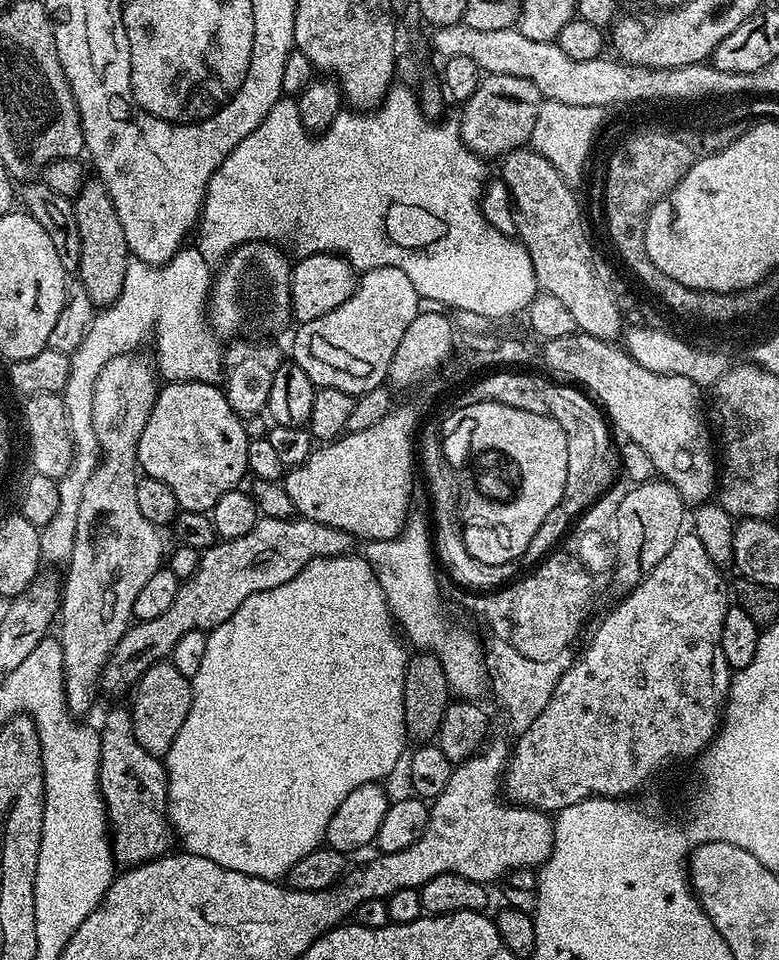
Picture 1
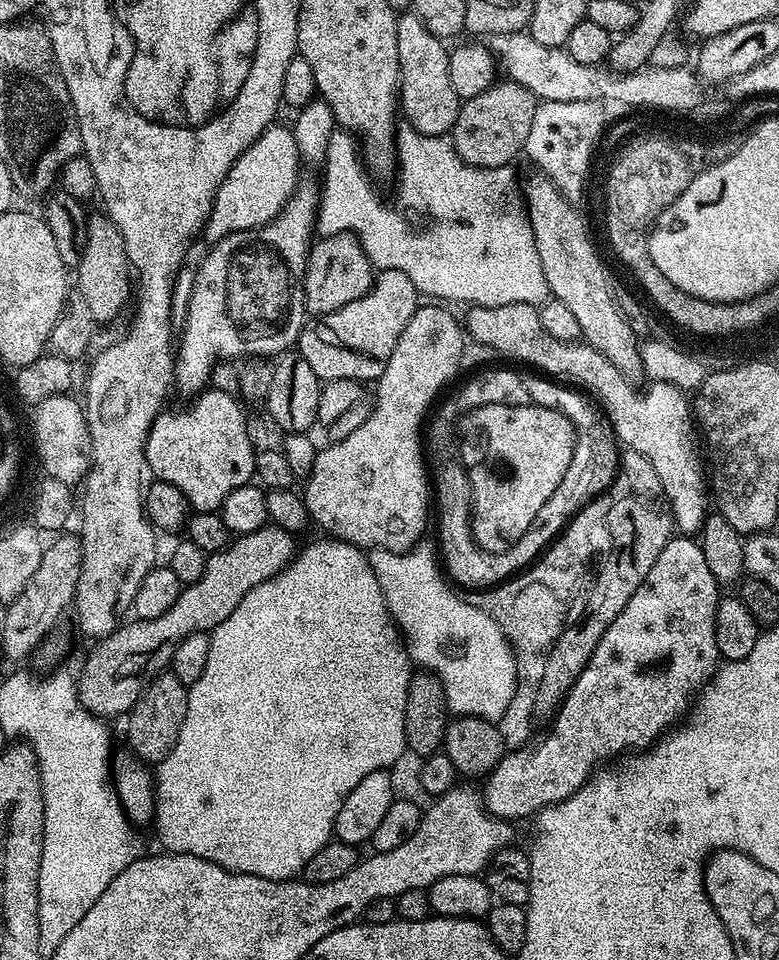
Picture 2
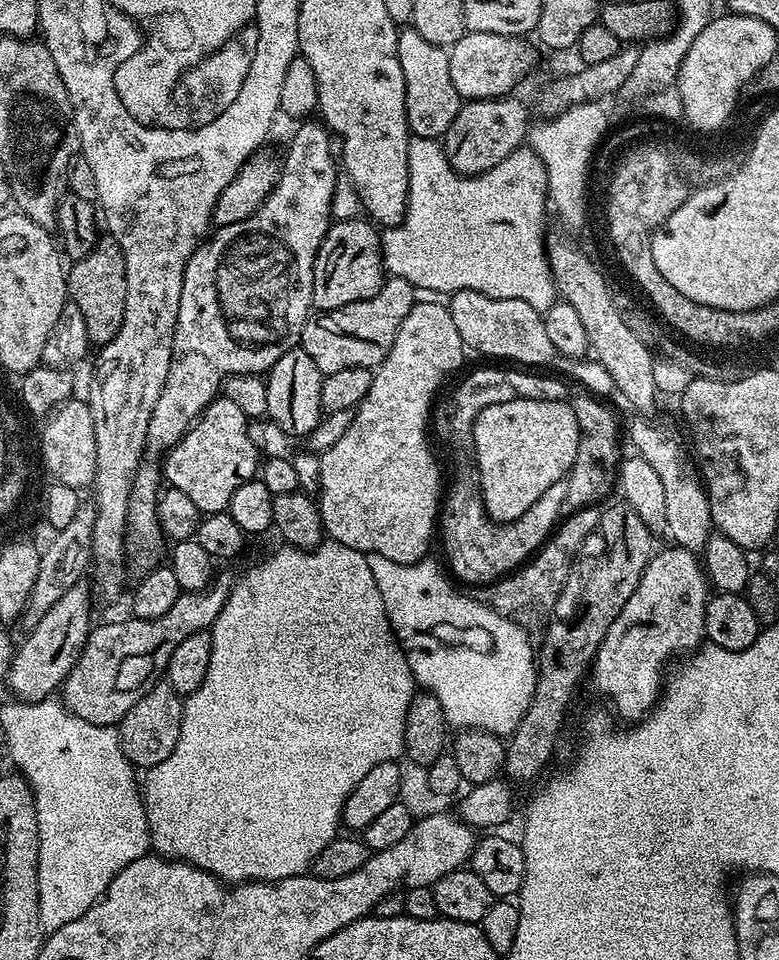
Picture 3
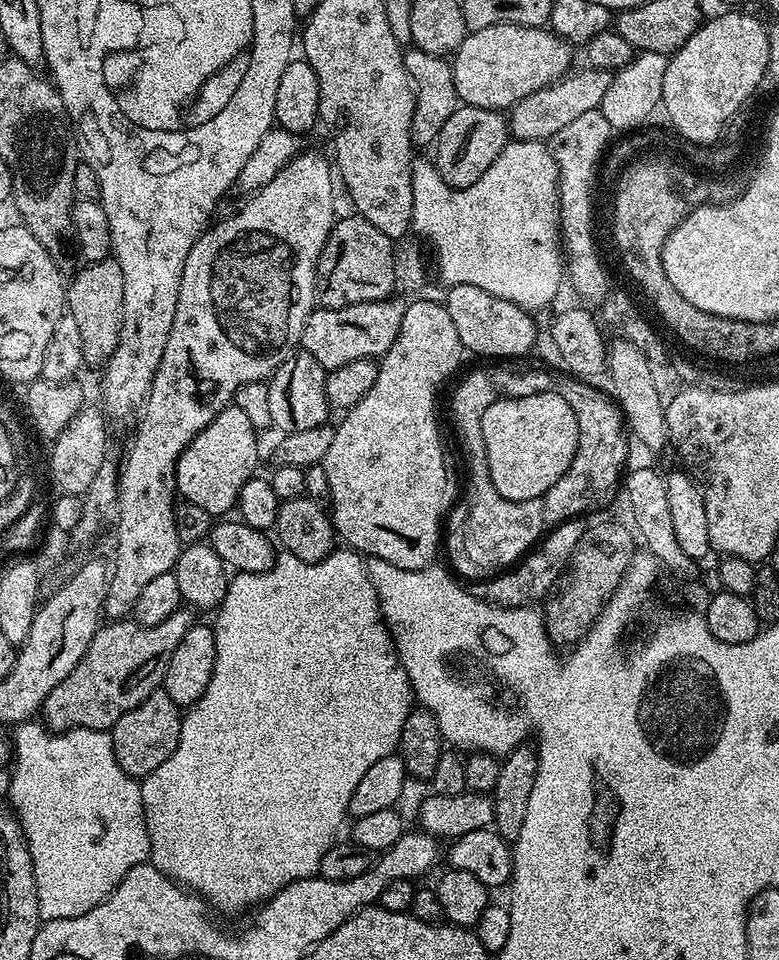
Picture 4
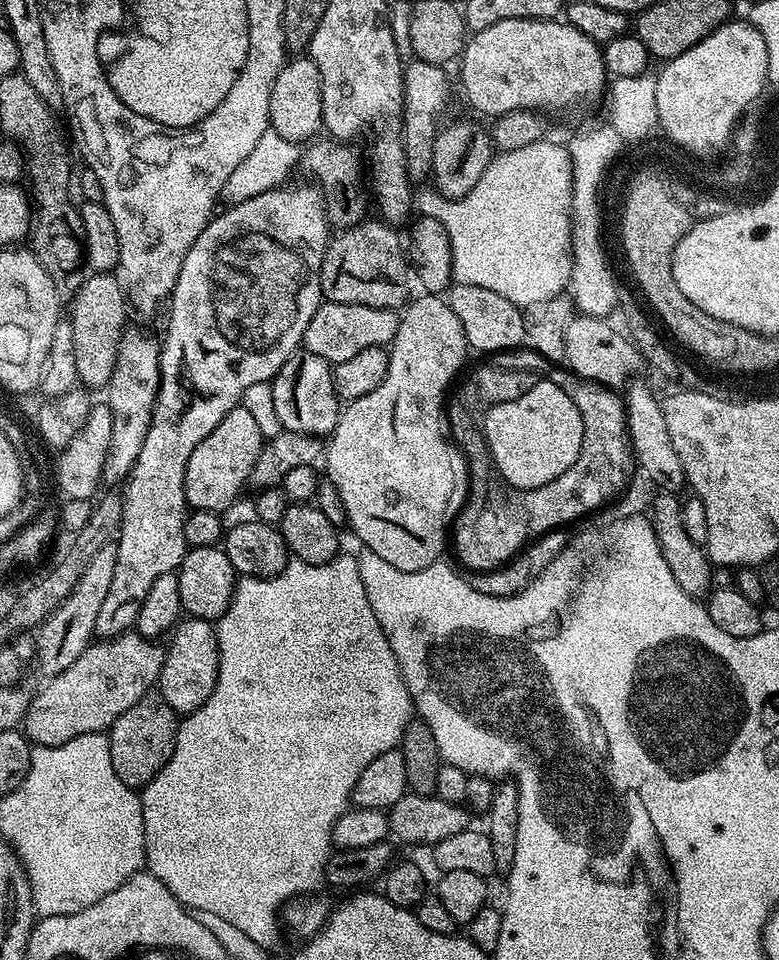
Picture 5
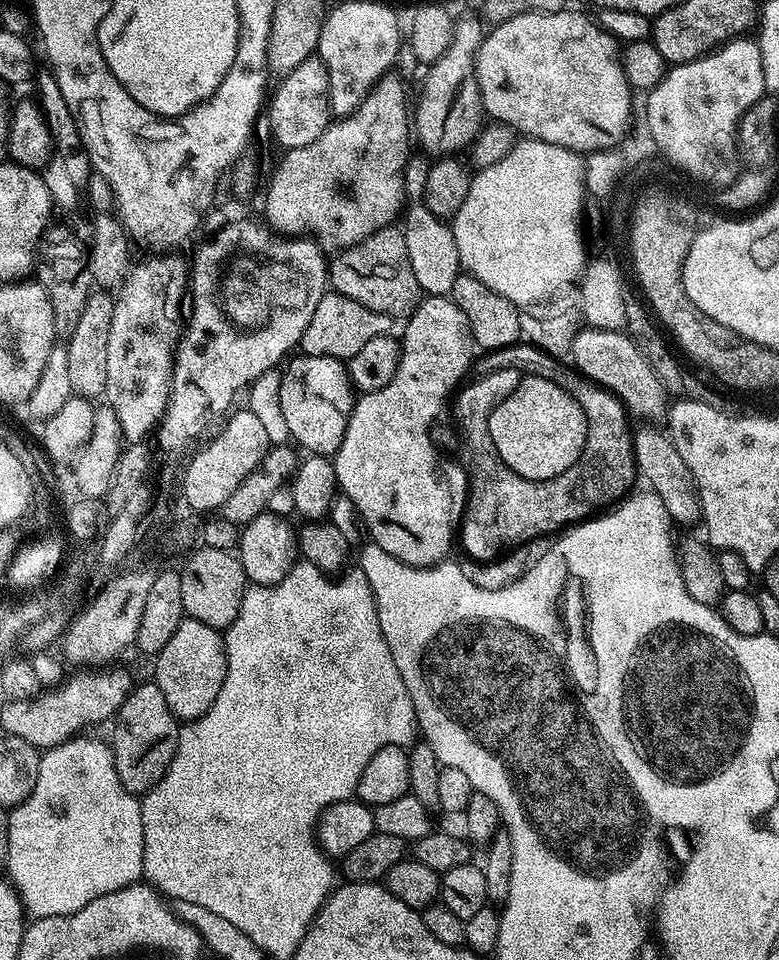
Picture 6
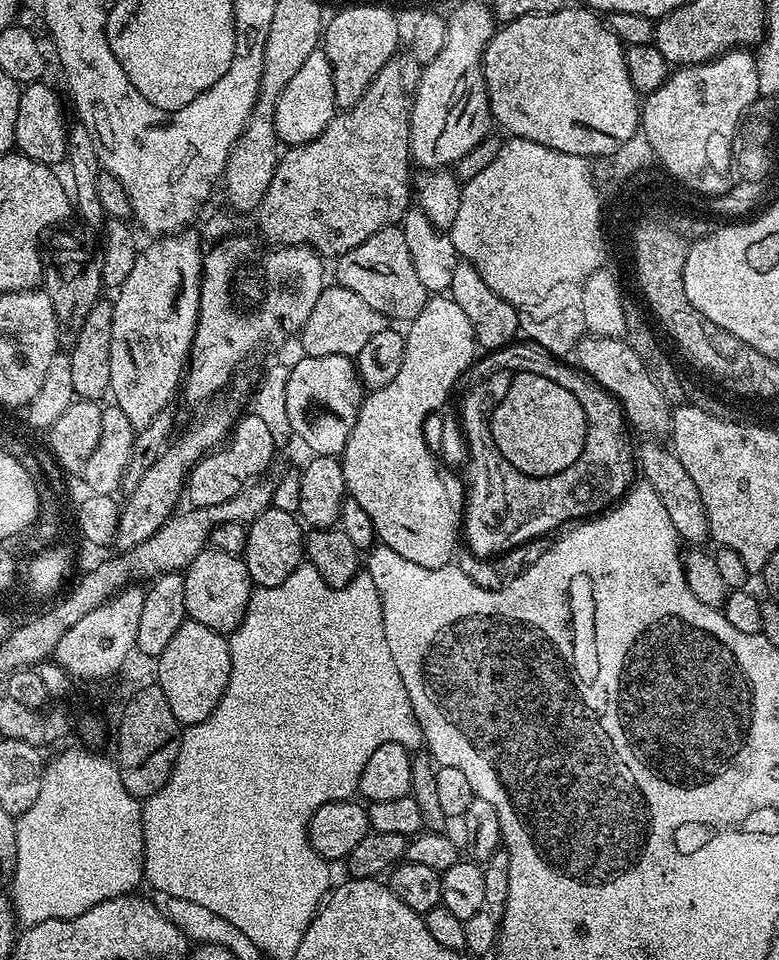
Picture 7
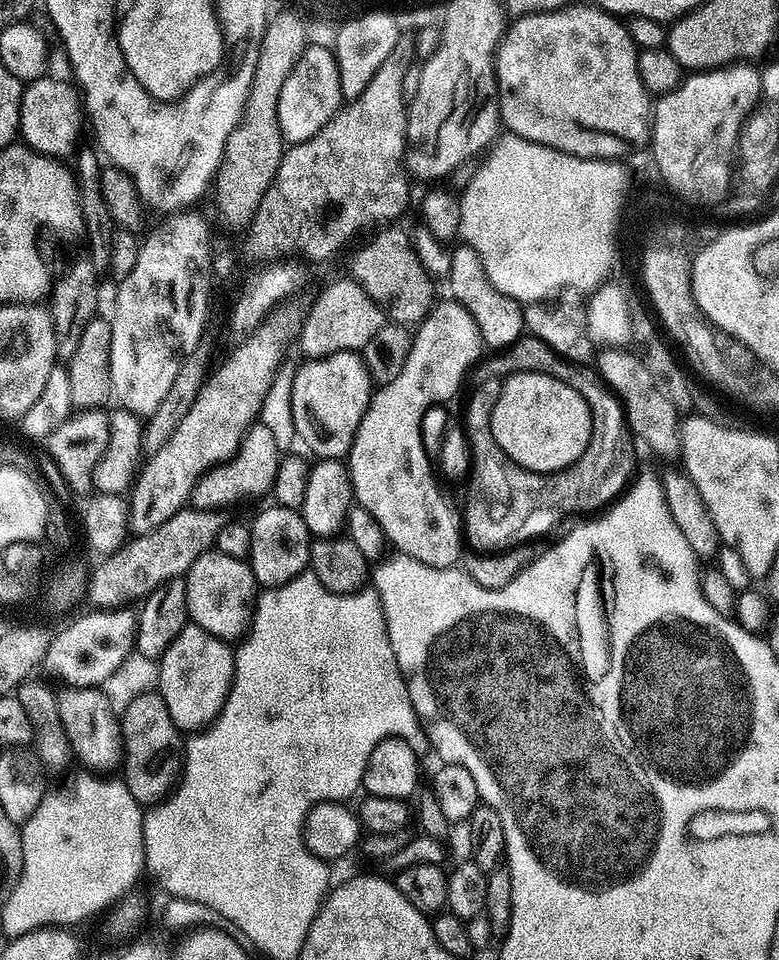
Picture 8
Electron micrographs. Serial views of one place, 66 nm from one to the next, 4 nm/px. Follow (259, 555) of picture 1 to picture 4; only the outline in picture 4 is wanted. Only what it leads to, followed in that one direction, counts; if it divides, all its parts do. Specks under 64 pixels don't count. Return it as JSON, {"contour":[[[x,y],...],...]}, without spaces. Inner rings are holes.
{"contour":[[[188,610],[175,612],[166,618],[166,622],[158,622],[158,626],[153,628],[137,624],[131,618],[105,623],[94,634],[85,656],[74,666],[74,670],[46,697],[42,707],[43,723],[54,732],[68,732],[71,728],[89,728],[99,732],[111,730],[126,710],[134,710],[138,702],[150,698],[150,694],[163,685],[170,654],[178,650],[178,642],[182,642],[182,638],[186,638],[186,630],[192,628],[194,617],[191,615],[193,613]]]}

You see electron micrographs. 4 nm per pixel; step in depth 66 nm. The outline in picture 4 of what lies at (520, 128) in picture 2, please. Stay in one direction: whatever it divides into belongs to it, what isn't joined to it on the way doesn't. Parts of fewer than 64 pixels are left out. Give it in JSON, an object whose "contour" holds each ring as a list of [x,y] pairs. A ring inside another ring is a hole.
{"contour":[[[460,104],[450,114],[450,118],[447,118],[446,122],[443,123],[441,132],[436,138],[434,163],[437,170],[442,174],[442,178],[451,188],[474,186],[474,182],[478,182],[478,178],[482,178],[482,174],[486,174],[486,170],[490,170],[494,158],[498,158],[498,154],[502,154],[502,150],[508,143],[510,143],[510,124],[503,111]]]}

